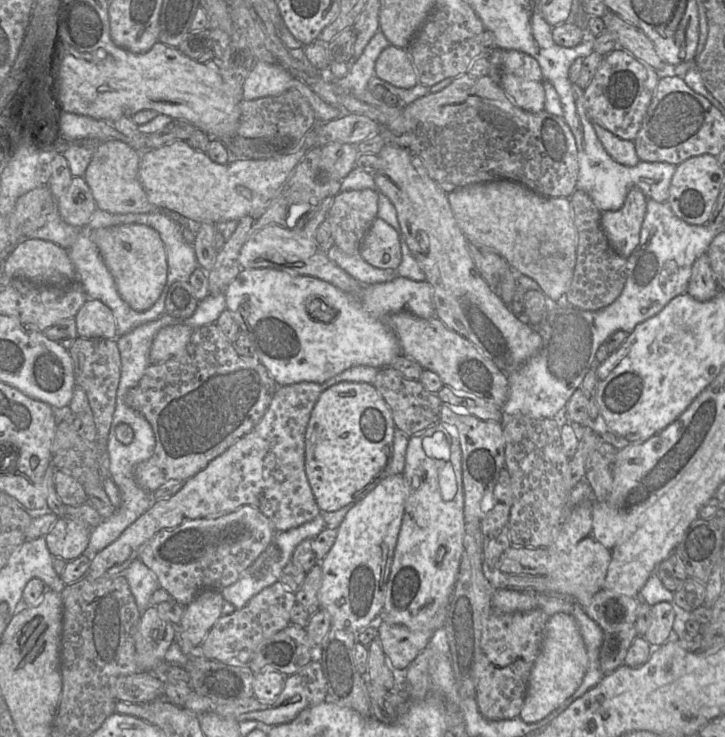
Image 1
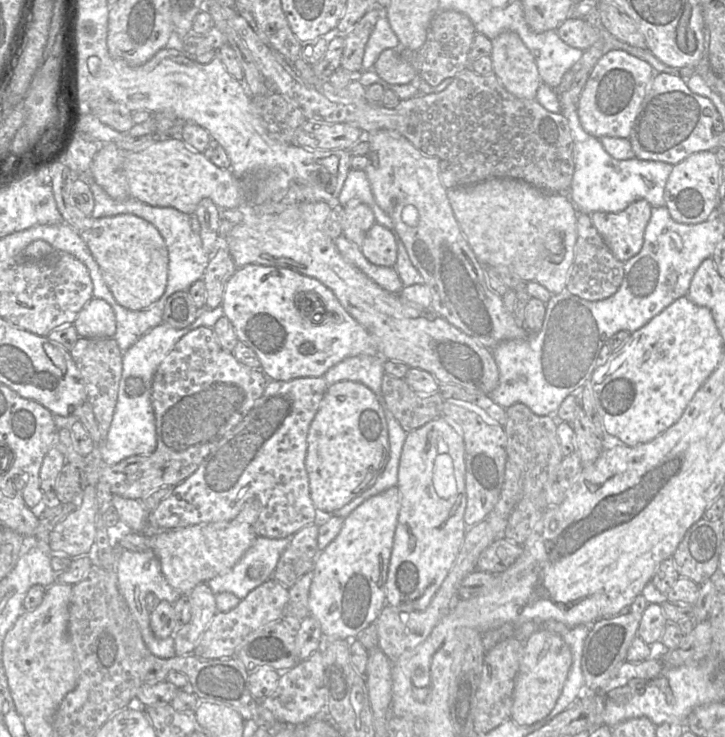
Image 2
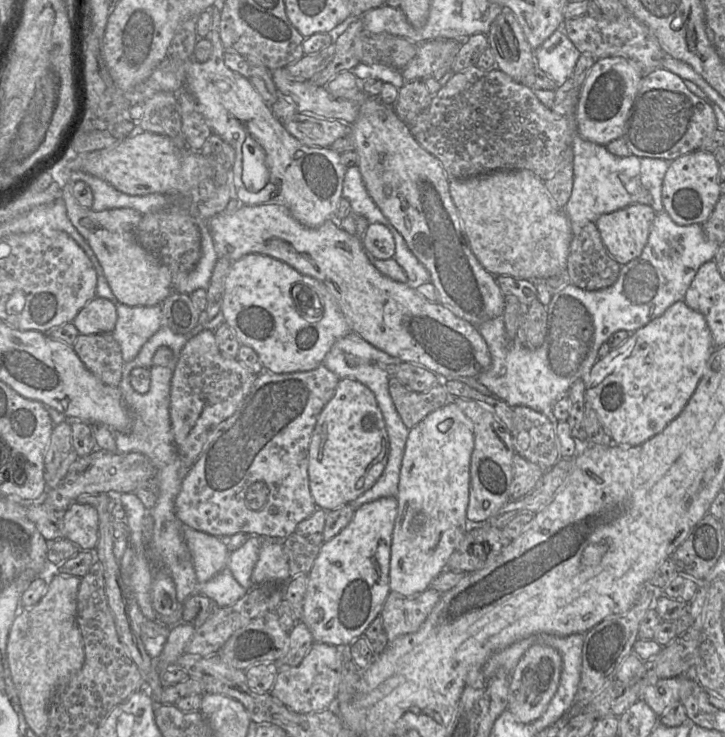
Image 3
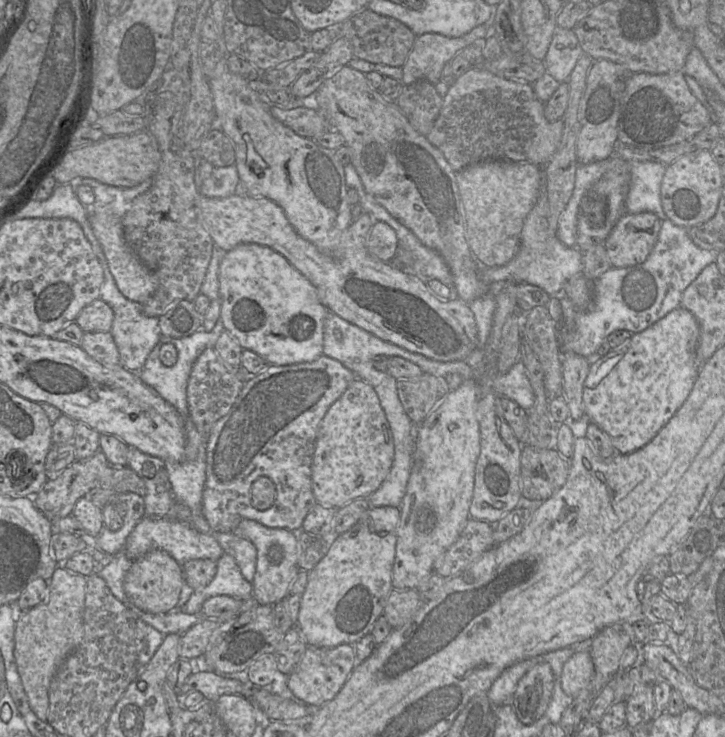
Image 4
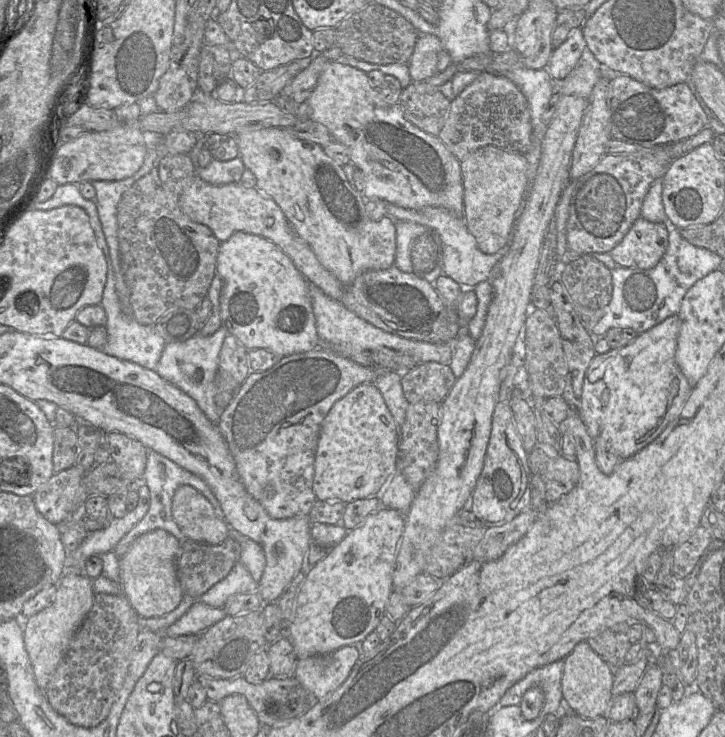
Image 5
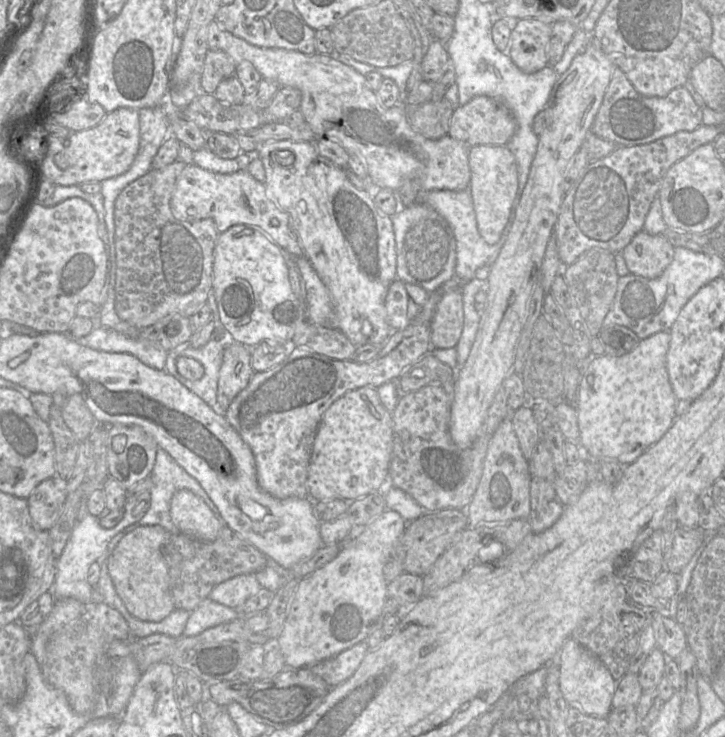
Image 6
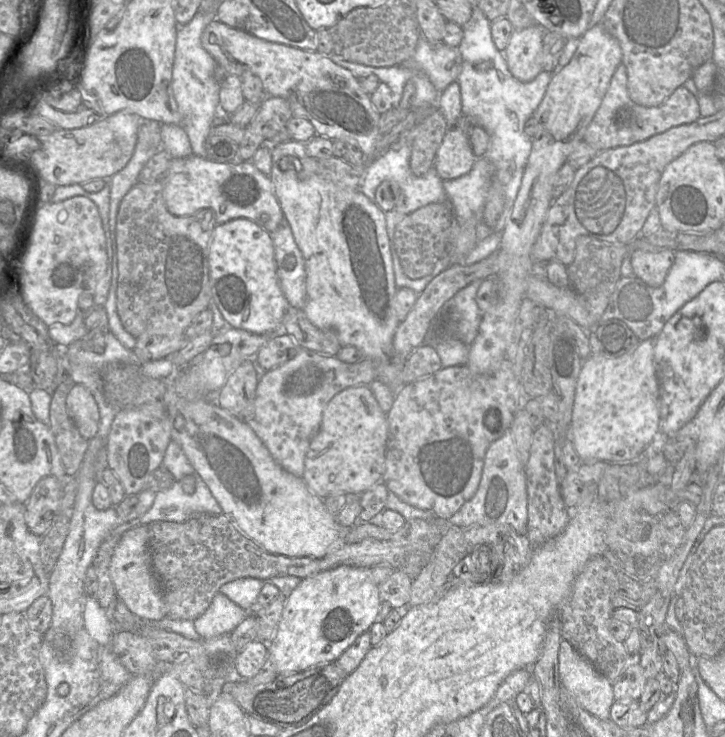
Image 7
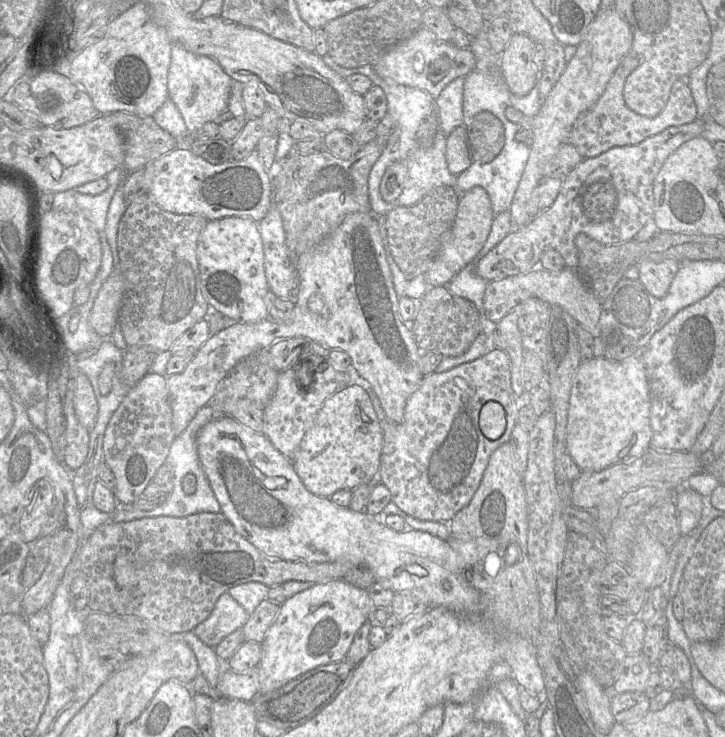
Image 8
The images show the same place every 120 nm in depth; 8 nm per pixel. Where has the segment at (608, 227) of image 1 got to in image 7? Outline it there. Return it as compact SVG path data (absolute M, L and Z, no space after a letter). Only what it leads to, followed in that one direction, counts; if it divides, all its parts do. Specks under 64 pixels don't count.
M637 249L629 255L633 275L652 287L661 286L675 261L675 252L670 249L648 251Z

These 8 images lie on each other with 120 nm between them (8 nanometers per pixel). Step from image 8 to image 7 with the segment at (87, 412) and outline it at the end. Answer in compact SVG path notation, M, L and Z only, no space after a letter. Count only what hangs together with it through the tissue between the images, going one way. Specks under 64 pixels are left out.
M74 385L70 389L66 399L66 411L84 439L89 441L94 438L99 427L99 408L94 396L85 386Z

